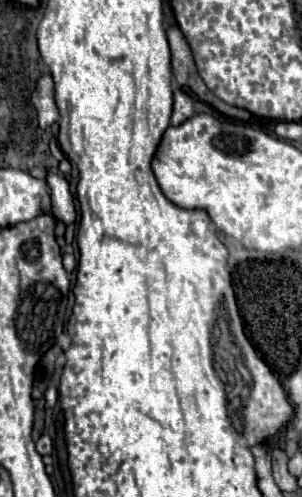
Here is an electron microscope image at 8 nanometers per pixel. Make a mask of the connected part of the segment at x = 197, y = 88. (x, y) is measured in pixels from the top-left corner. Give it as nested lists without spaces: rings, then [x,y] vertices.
[[[170,27],[168,29],[168,41],[170,41],[170,51],[172,51],[172,73],[174,79],[180,87],[188,87],[192,89],[192,93],[202,99],[204,103],[210,103],[214,109],[218,109],[222,115],[232,117],[232,119],[240,119],[240,121],[250,121],[252,113],[238,109],[238,107],[230,107],[224,101],[220,101],[200,79],[194,59],[192,59],[192,51],[188,41],[184,39],[182,31],[178,27]]]

